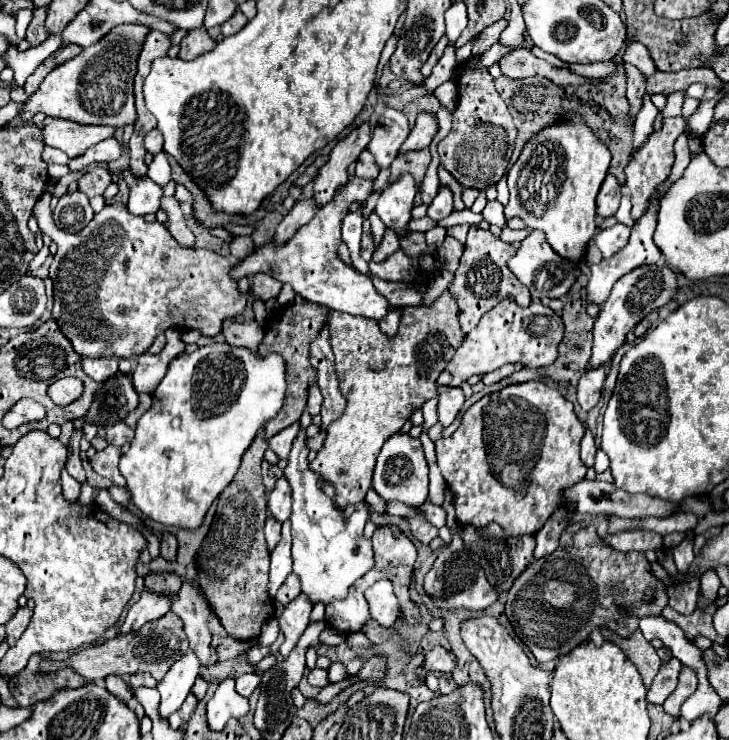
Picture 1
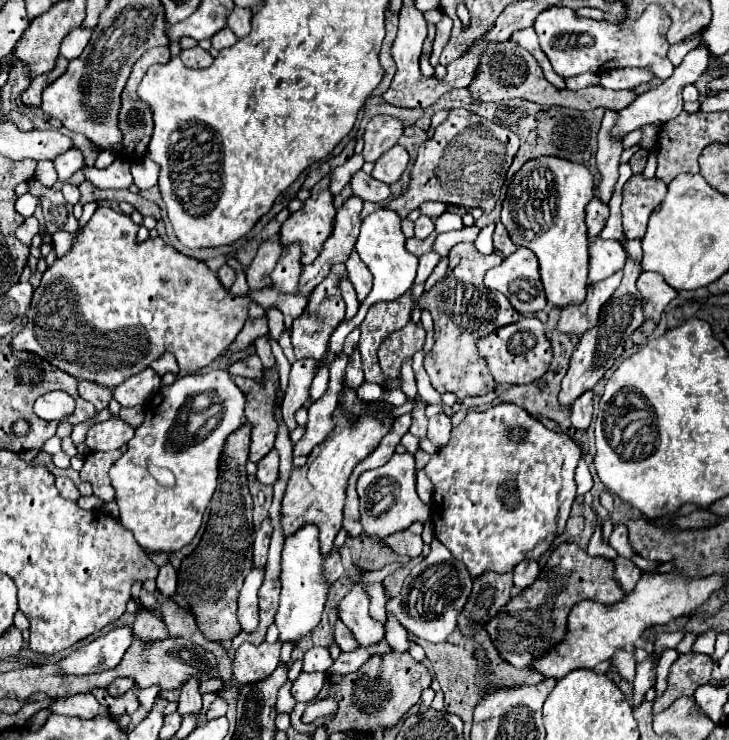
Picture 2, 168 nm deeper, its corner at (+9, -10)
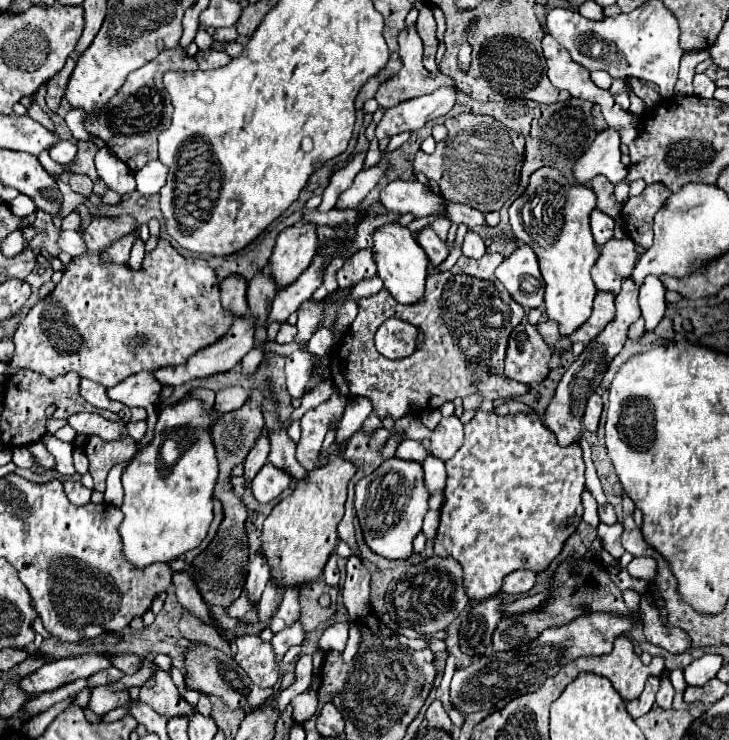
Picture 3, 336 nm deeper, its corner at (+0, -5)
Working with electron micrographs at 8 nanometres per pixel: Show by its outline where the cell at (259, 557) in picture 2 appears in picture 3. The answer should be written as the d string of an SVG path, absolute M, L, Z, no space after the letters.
M260 553L254 555L248 573L246 573L246 581L244 581L244 591L248 595L248 599L252 603L258 603L262 597L262 591L266 589L270 571L268 571L268 563L264 563L264 557Z

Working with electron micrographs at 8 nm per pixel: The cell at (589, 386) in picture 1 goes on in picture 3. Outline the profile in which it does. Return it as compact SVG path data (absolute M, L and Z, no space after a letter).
M594 393L588 399L588 405L586 405L586 411L584 411L584 419L582 419L584 429L594 433L596 427L598 427L598 421L600 421L600 413L602 413L602 399L600 399L600 395Z

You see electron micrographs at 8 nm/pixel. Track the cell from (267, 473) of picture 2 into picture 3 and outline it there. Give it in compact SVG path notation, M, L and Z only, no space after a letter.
M266 463L258 475L252 479L252 495L258 503L268 503L272 499L276 499L282 491L290 489L292 479L288 479L288 475L284 475L284 471L276 471L276 467L272 467L270 463Z

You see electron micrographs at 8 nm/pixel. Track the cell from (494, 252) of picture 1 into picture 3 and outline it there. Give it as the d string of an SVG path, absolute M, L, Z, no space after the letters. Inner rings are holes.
M488 253L480 257L478 261L460 257L458 263L444 273L432 273L426 279L426 297L424 303L404 307L388 295L388 291L378 291L376 295L356 299L358 305L358 315L354 323L350 325L350 331L340 339L340 343L328 353L330 359L330 377L334 387L340 391L344 397L366 397L372 401L374 411L380 419L390 417L390 419L402 419L404 415L420 415L424 411L434 411L442 407L446 401L454 401L456 397L464 399L472 393L480 393L484 401L496 401L496 399L506 399L506 397L516 397L528 393L528 387L522 383L512 383L504 375L504 355L508 347L508 337L512 329L526 317L524 309L504 291L500 281L494 277L494 269L504 261L500 253ZM396 317L406 323L416 325L424 333L424 343L418 347L416 353L410 357L390 361L382 357L372 339L376 329L382 325L382 321Z

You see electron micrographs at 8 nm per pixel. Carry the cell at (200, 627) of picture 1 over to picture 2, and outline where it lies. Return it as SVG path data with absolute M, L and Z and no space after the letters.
M189 678L189 680L183 684L181 696L179 696L179 714L199 712L199 710L201 710L199 686L201 686L201 680L199 680L199 678Z

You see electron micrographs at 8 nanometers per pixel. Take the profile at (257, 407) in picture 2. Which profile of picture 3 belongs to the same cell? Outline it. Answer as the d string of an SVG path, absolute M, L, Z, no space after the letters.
M260 435L258 441L256 441L256 445L250 449L250 453L244 459L244 481L246 481L246 485L250 485L250 481L254 479L254 475L266 463L268 451L270 451L270 439L266 435Z

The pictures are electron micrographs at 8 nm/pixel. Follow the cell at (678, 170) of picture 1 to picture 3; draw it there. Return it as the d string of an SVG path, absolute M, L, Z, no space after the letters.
M632 279L624 281L624 287L620 291L620 295L616 297L616 319L612 323L608 323L608 327L600 333L600 337L592 339L592 343L588 343L582 351L582 355L570 365L570 369L564 373L564 377L560 379L556 393L550 401L550 405L546 407L544 413L544 427L548 427L556 439L560 447L568 447L580 441L580 431L582 431L582 413L586 407L588 397L594 393L594 389L600 385L604 371L608 369L608 363L620 353L620 347L624 347L626 341L626 333L628 327L640 317L640 307L638 307L638 287L634 287Z

